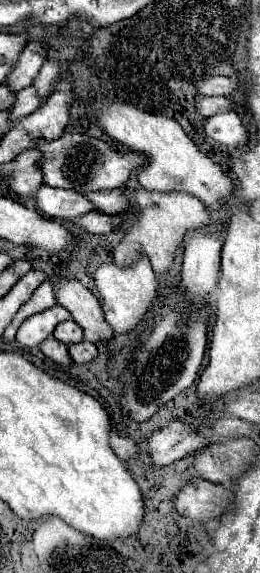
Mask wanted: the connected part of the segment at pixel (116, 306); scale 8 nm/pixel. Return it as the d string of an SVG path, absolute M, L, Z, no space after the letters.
M139 258L139 262L133 268L125 268L125 270L115 264L103 264L95 272L93 280L101 296L101 308L105 312L105 320L119 334L129 334L143 320L145 312L153 306L153 300L159 290L157 276L149 266L147 258Z

